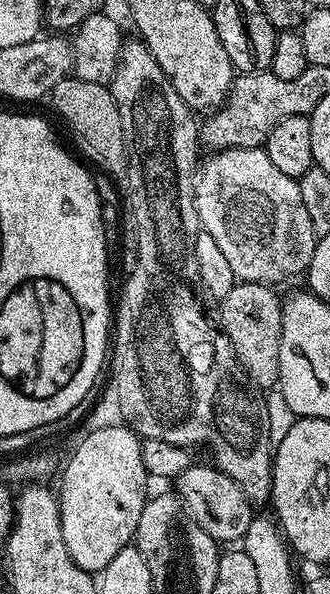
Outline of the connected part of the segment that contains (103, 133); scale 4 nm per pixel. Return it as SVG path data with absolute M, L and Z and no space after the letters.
M68 76L60 80L56 88L52 88L48 98L49 101L54 101L55 112L62 114L63 120L70 125L70 130L74 133L74 142L78 145L77 153L91 167L98 166L94 168L101 173L109 174L115 180L121 179L126 173L128 152L124 144L124 128L120 128L120 112L116 108L116 100L109 86L92 84L92 80Z

